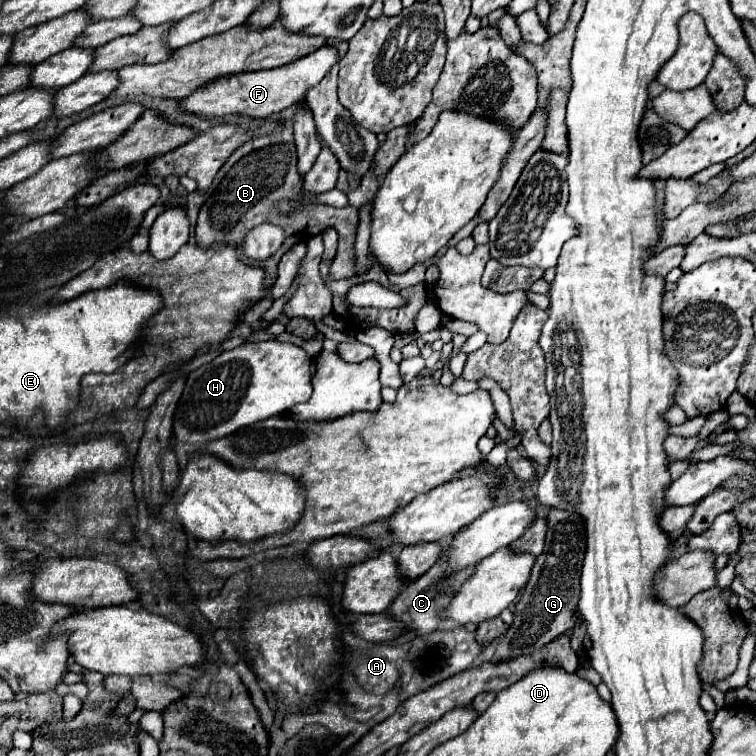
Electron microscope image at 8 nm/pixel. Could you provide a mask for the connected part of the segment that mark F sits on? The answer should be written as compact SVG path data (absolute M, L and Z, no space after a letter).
M327 44L317 48L315 52L285 64L281 68L271 70L259 70L259 72L243 72L235 76L223 76L217 80L211 80L211 84L201 86L195 90L189 98L183 98L183 110L201 114L207 118L213 116L227 116L227 114L245 114L251 118L269 118L271 114L277 114L293 104L299 104L305 100L307 90L321 82L321 78L339 62L339 52L335 46Z

